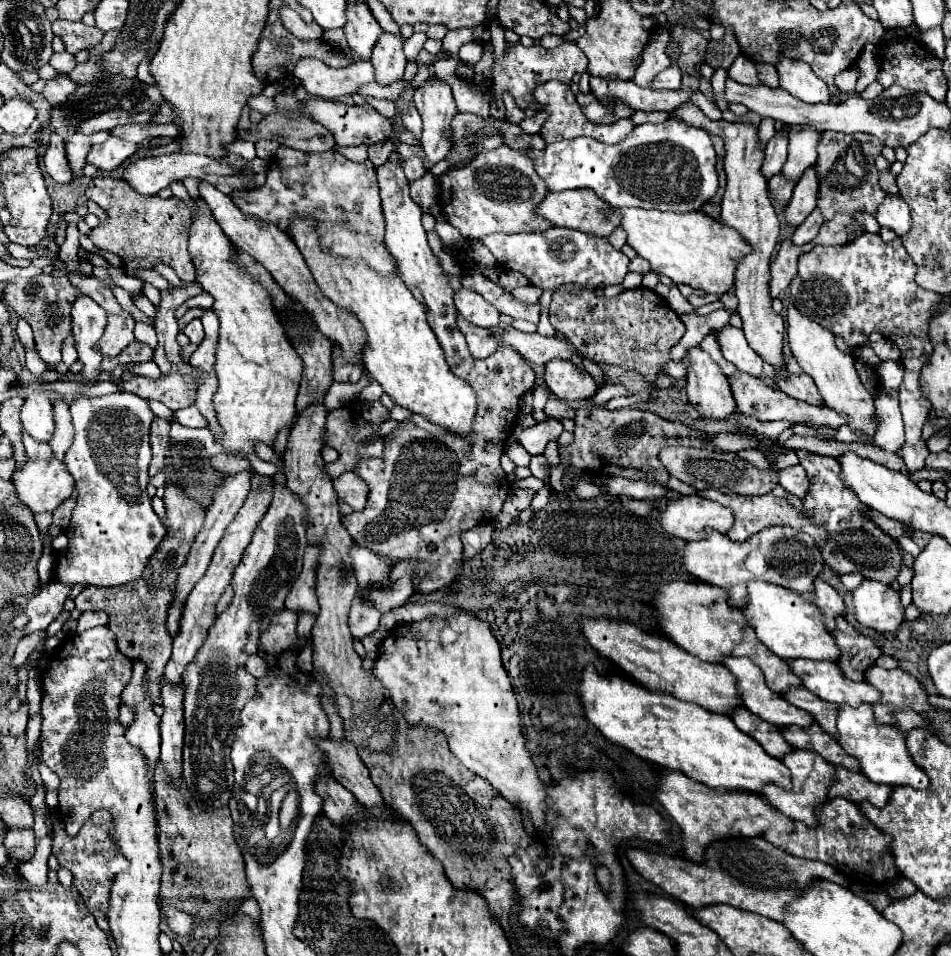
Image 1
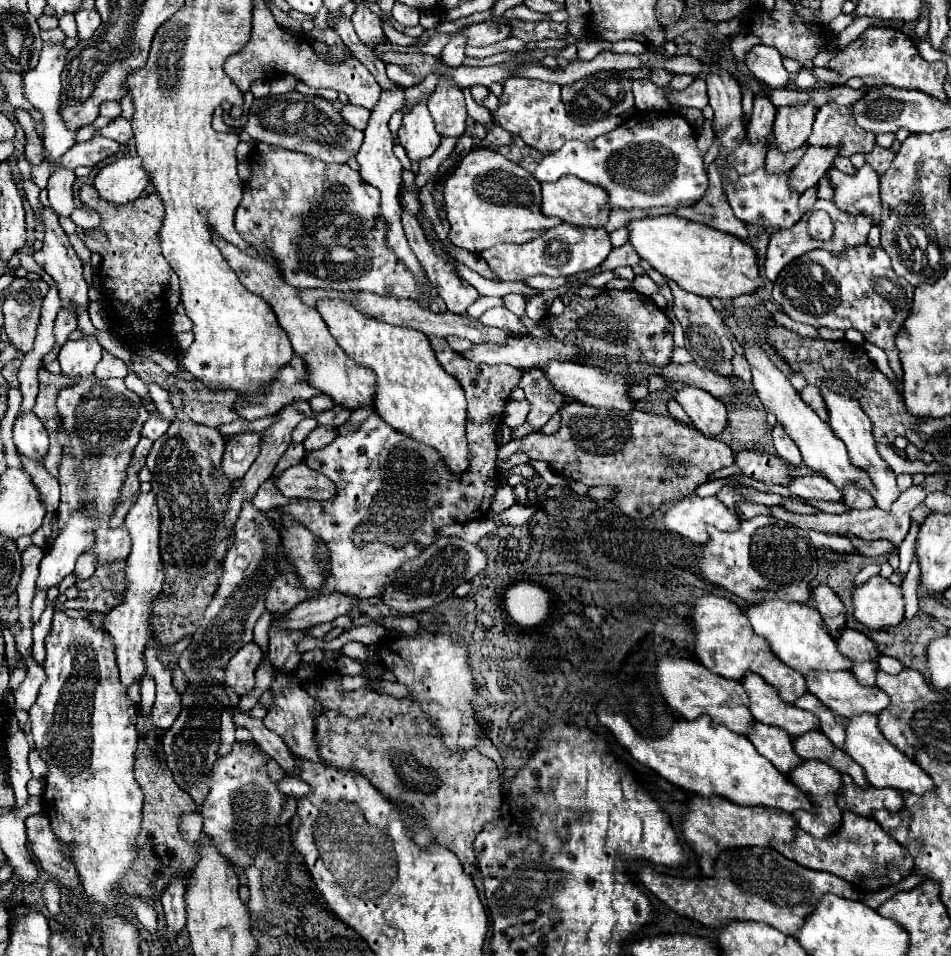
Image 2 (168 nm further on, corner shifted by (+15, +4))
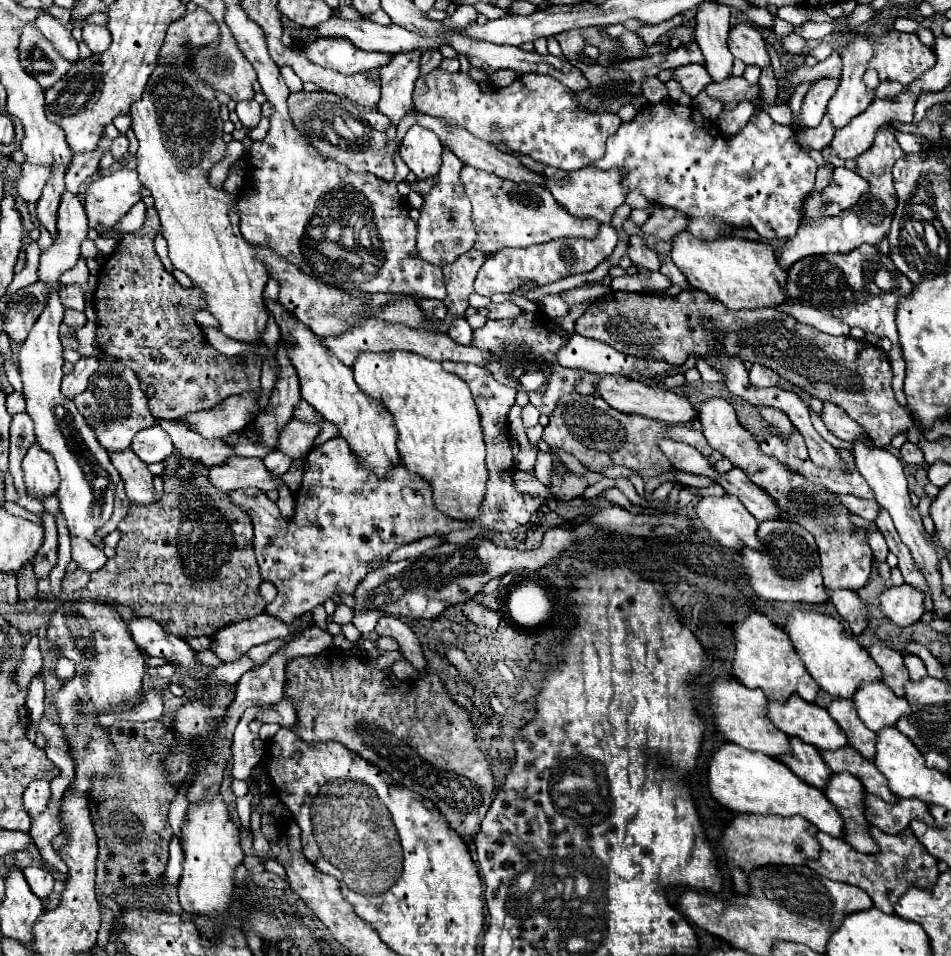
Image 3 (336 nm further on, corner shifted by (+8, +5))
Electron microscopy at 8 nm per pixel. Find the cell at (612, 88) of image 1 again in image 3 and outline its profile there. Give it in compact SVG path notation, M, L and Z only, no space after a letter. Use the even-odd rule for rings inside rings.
M732 78L732 80L724 80L724 84L716 84L710 82L704 92L712 98L718 100L722 104L730 104L730 102L744 102L744 100L756 100L756 96L760 96L760 88L756 88L756 84L748 84L744 78Z

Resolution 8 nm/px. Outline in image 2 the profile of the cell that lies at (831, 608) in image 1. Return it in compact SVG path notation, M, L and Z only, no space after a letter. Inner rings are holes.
M827 585L813 589L813 599L829 633L833 633L833 637L837 639L837 633L841 633L841 629L845 627L845 607L841 599Z

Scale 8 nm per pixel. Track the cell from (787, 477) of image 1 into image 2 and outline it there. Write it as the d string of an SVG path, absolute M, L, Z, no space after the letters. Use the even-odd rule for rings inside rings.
M821 475L795 477L787 487L791 489L791 493L799 495L801 499L821 499L821 501L833 501L833 503L843 501L841 491L835 489L835 485Z

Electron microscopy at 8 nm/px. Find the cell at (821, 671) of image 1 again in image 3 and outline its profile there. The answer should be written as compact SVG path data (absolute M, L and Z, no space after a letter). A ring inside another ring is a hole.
M880 682L860 684L852 696L858 718L872 730L896 724L898 718L908 714L906 698L898 698L890 688L884 688Z

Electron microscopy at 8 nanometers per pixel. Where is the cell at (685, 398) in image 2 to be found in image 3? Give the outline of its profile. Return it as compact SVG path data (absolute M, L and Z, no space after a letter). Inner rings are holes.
M714 396L700 402L698 418L708 444L720 454L724 454L734 466L742 468L754 484L770 492L770 496L780 504L780 508L786 508L788 512L792 512L794 522L800 522L800 526L804 526L808 532L814 534L818 552L820 552L824 586L830 590L836 590L836 588L858 590L860 586L864 586L872 572L872 562L874 562L872 550L866 544L862 532L850 532L854 528L852 522L848 520L850 514L836 500L836 496L830 492L824 492L824 488L816 488L814 484L808 484L802 476L784 468L784 464L780 464L778 460L764 456L758 450L758 442L754 440L754 436L740 426L736 412L726 398Z

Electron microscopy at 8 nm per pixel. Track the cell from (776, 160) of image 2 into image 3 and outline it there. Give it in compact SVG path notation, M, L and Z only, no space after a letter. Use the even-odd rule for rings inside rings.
M822 120L822 124L818 124L816 128L808 128L806 132L800 130L796 132L796 144L804 150L804 152L810 152L810 150L822 150L830 144L832 136L834 136L834 128L832 124L828 124L828 120Z

